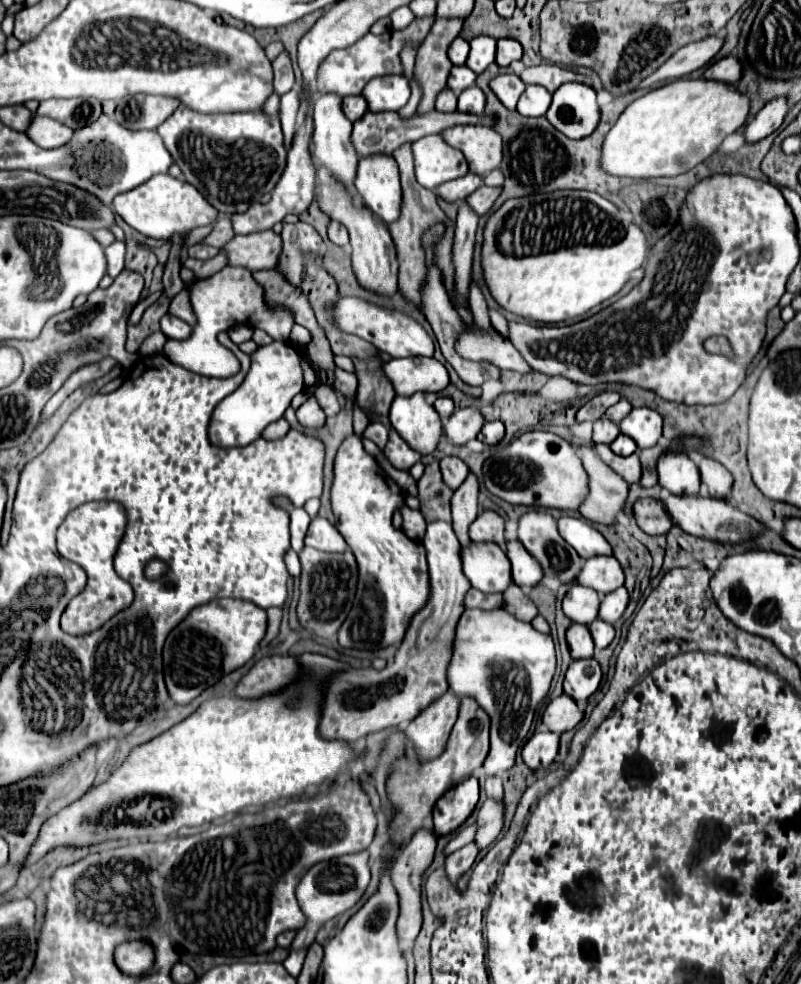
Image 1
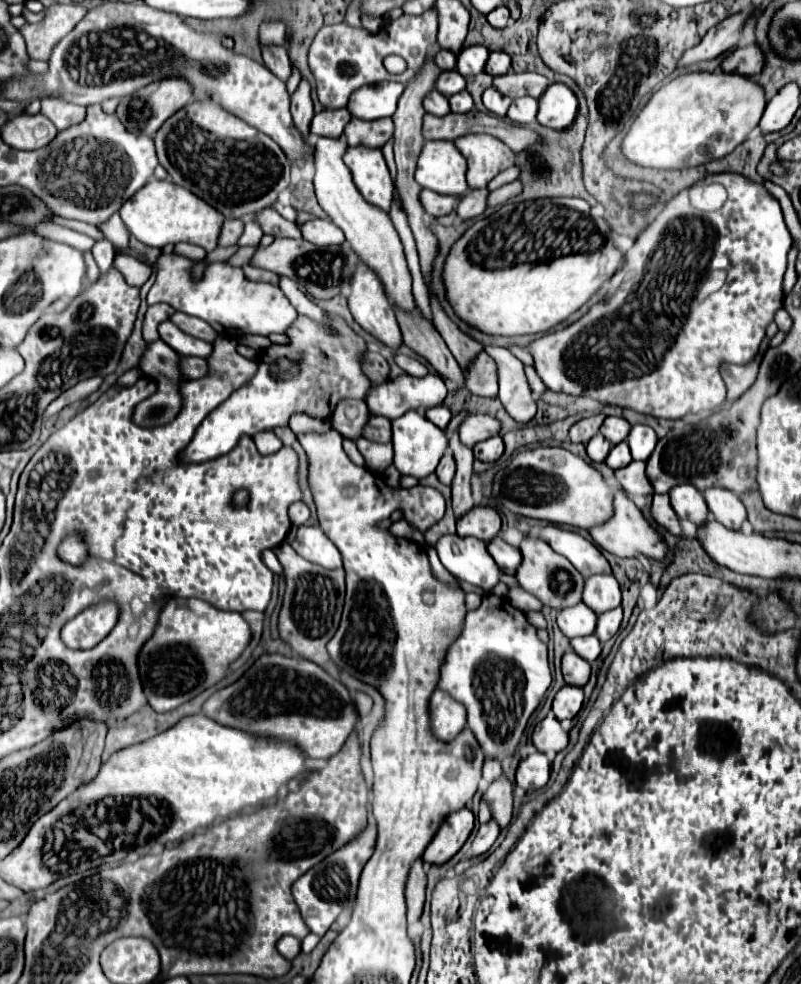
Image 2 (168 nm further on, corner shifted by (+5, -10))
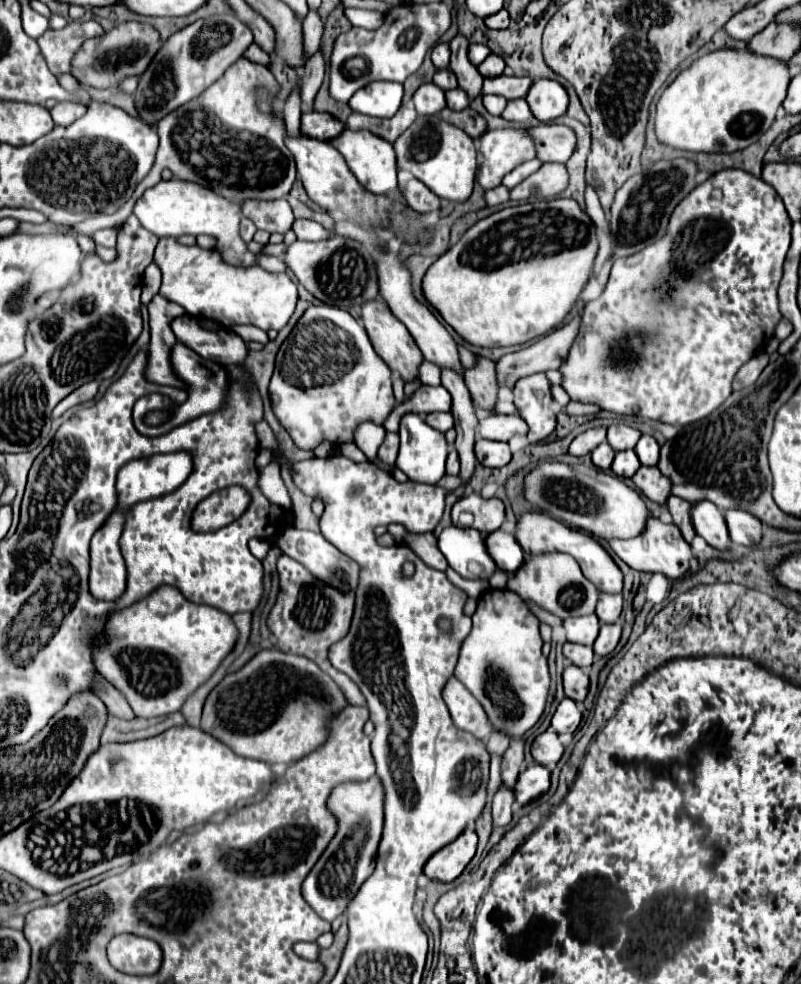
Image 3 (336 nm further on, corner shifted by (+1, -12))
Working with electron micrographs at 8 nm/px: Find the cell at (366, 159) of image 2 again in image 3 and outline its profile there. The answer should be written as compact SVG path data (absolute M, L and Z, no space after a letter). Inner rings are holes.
M343 129L341 137L335 137L335 141L329 141L347 161L349 169L355 173L359 183L375 193L375 195L395 195L397 193L397 169L395 169L395 151L389 141L383 141L381 137L375 137L375 133L367 133L367 129L351 131Z

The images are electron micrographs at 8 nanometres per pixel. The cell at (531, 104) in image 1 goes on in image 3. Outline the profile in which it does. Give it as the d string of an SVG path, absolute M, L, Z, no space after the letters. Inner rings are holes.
M525 99L509 101L505 111L501 113L501 117L507 119L507 121L515 121L515 123L529 123L529 121L533 121L533 113L531 113L531 109L529 109Z

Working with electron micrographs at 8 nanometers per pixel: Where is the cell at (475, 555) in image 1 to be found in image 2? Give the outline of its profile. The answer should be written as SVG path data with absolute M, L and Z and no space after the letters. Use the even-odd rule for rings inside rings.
M445 535L435 547L443 567L459 581L481 587L483 591L491 591L499 583L501 569L489 555L483 541L459 535Z

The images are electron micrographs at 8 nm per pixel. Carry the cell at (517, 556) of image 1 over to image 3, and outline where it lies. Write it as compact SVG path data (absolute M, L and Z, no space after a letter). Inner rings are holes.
M497 529L489 537L485 537L485 545L499 569L515 573L523 565L523 551L513 535Z

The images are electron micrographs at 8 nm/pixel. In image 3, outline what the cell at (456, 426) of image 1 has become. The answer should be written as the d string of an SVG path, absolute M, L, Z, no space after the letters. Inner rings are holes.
M485 415L481 417L479 437L509 441L515 435L527 435L527 423L519 415Z

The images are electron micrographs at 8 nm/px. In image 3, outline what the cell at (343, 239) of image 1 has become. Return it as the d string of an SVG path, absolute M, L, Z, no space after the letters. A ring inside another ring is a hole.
M295 219L291 229L295 231L297 239L301 239L301 241L323 241L323 239L331 237L331 233L325 231L319 223L307 221L307 219Z

